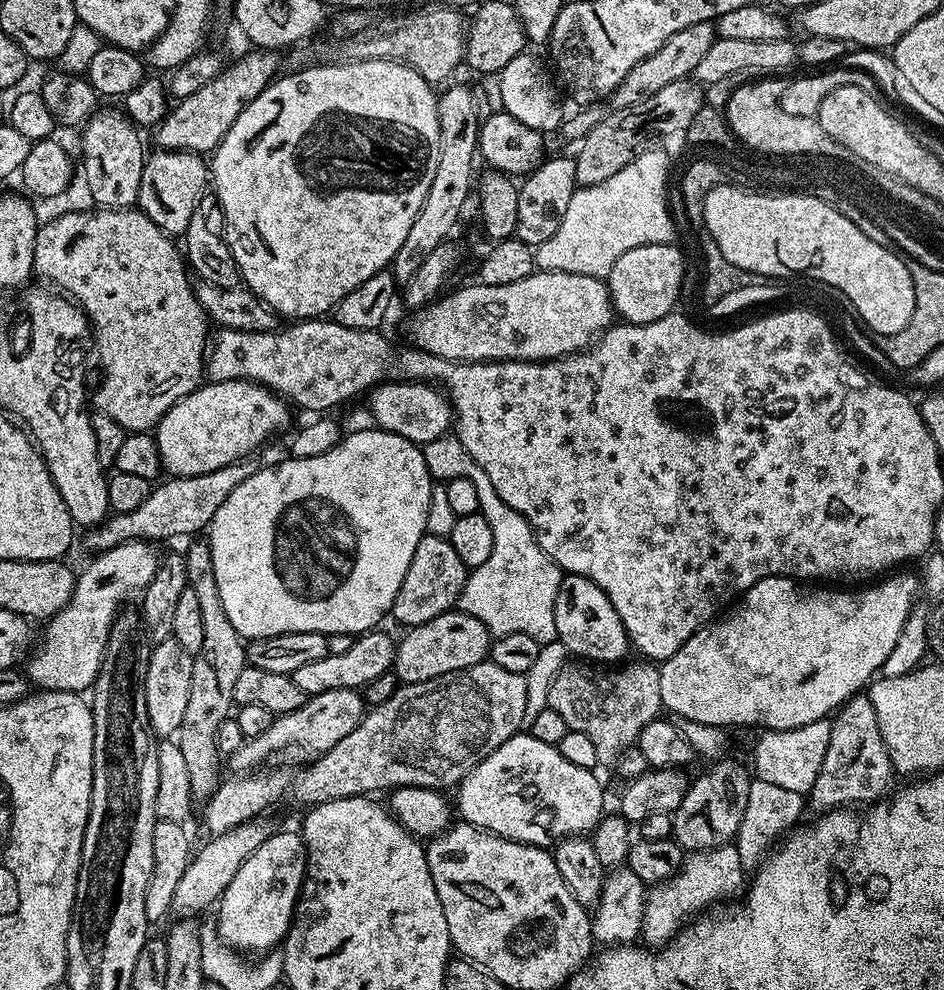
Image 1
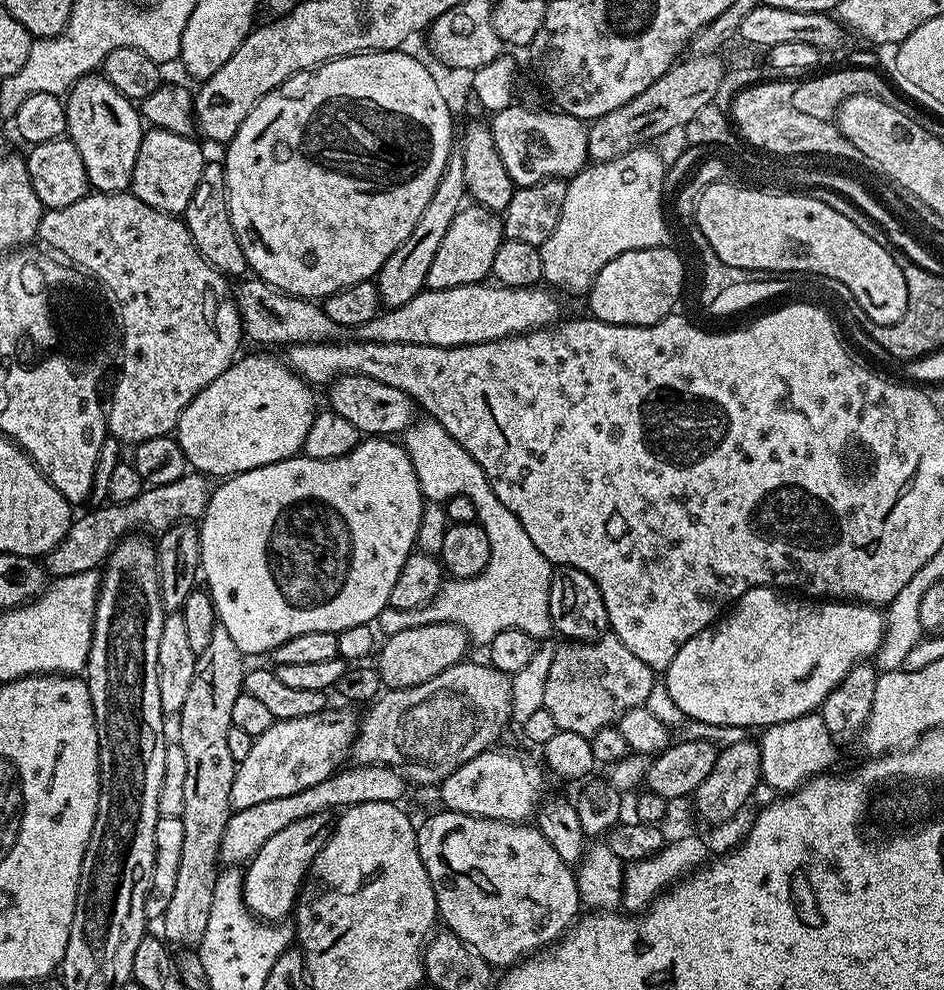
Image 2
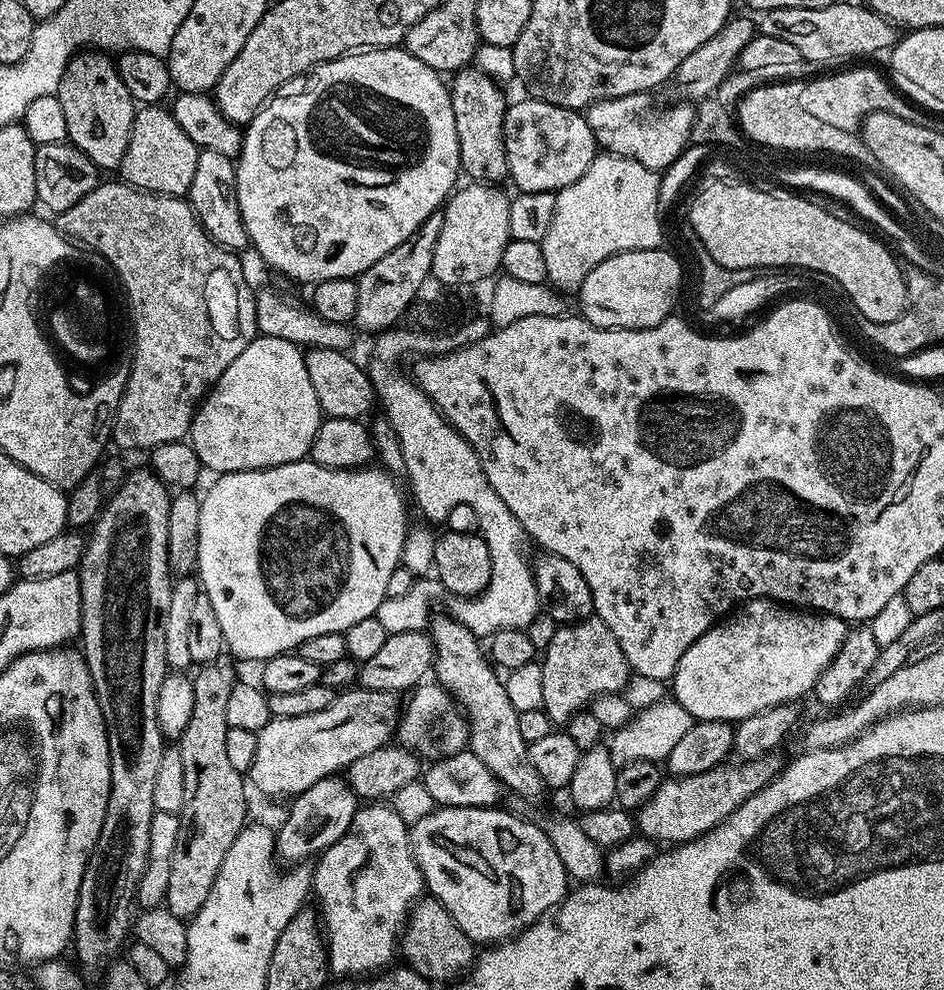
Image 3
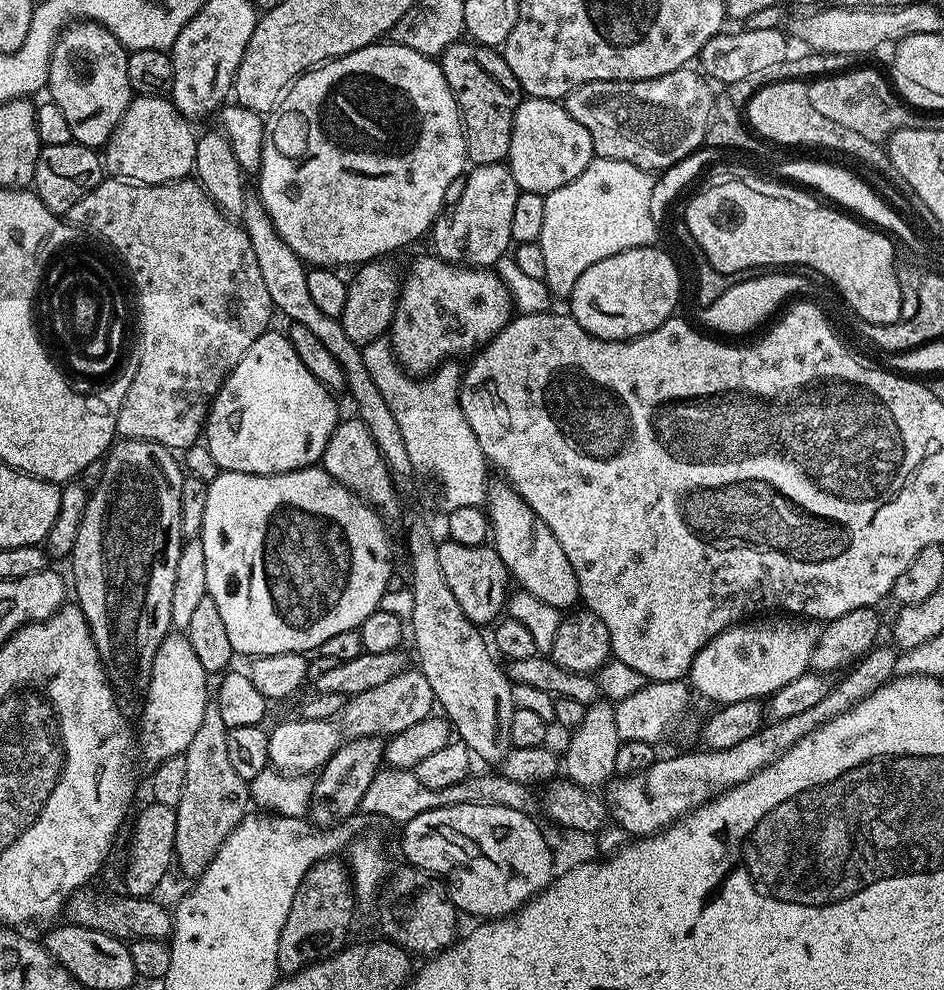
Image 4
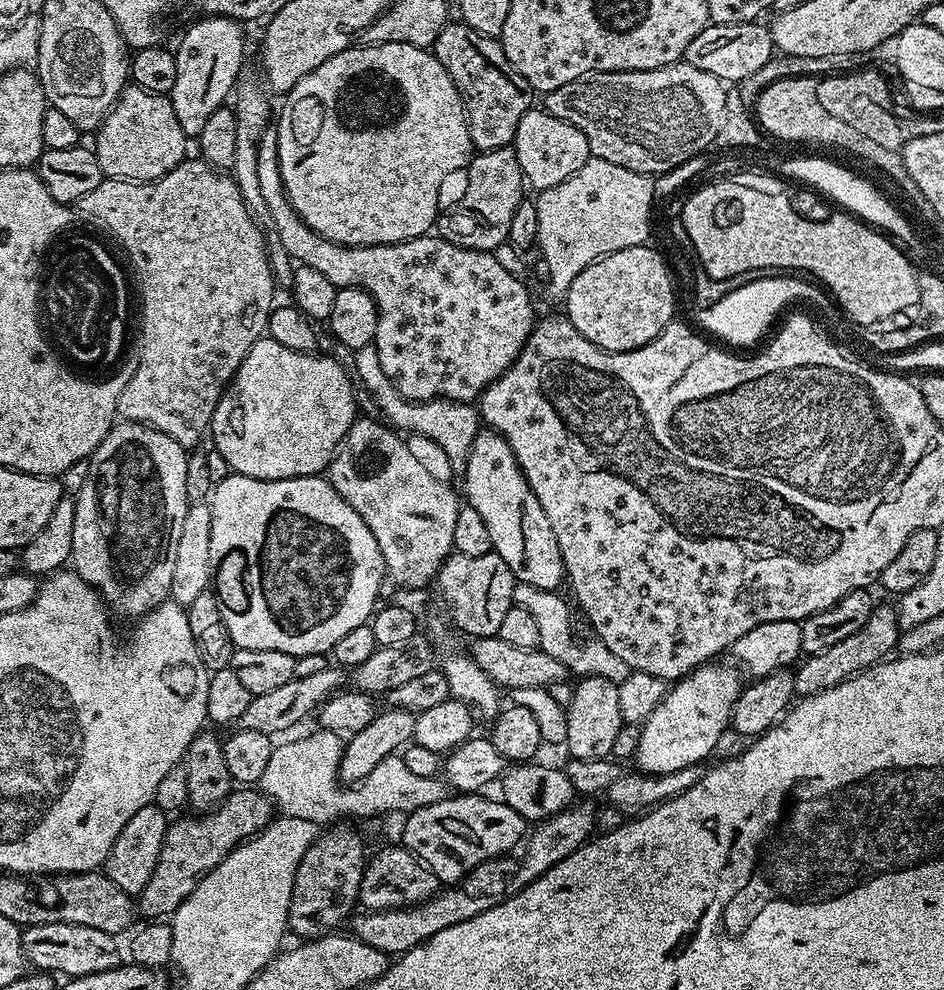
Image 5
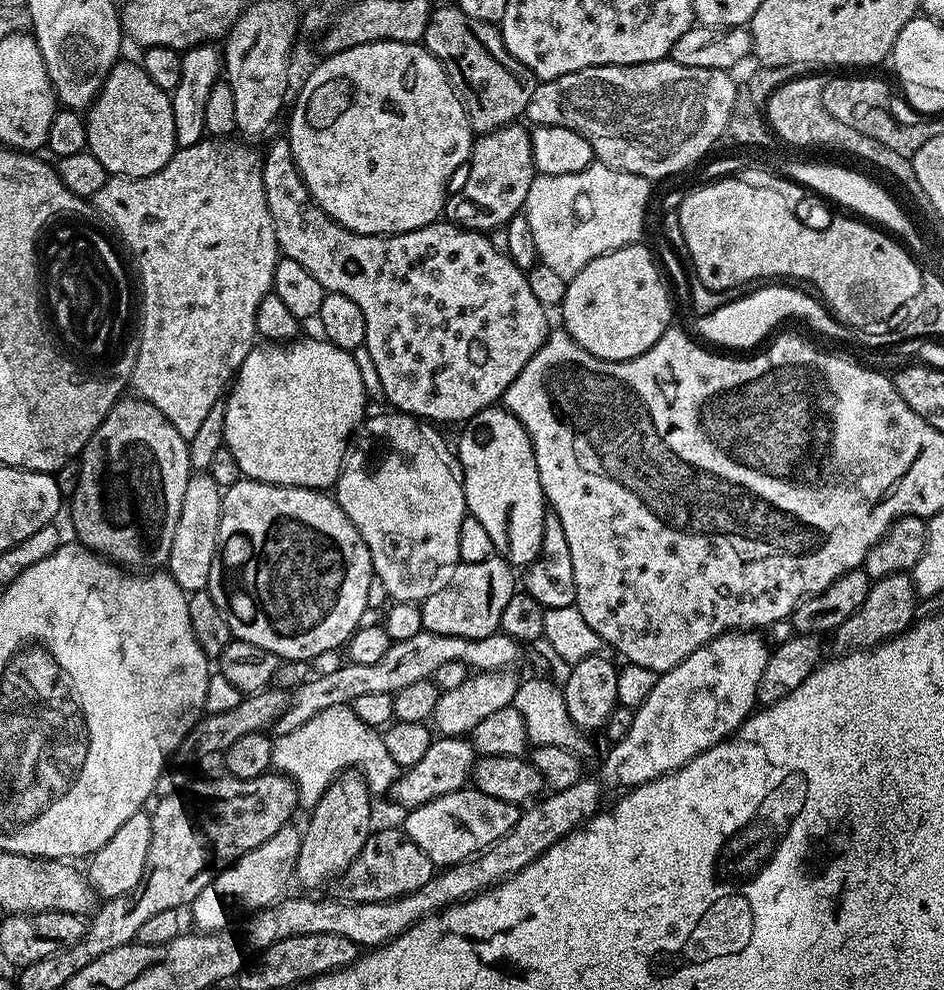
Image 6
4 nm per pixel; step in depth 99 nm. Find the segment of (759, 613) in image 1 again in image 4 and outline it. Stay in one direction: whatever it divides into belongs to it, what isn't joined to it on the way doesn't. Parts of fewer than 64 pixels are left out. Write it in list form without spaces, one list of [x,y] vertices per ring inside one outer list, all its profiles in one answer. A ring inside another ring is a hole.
[[[772,614],[767,618],[748,618],[738,624],[733,624],[722,634],[718,634],[698,654],[692,663],[690,684],[708,700],[713,700],[713,705],[723,706],[734,702],[747,700],[763,701],[770,698],[782,686],[794,682],[805,672],[809,671],[814,654],[814,646],[820,637],[820,628],[813,621],[791,614]]]

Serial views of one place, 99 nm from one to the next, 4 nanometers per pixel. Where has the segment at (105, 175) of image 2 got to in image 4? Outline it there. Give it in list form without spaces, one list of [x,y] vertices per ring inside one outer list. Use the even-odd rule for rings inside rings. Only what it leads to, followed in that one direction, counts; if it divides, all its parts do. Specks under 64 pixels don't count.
[[[73,22],[60,33],[50,58],[46,92],[51,103],[66,114],[73,141],[87,148],[103,149],[130,106],[133,90],[126,78],[129,49],[123,48],[100,24]]]

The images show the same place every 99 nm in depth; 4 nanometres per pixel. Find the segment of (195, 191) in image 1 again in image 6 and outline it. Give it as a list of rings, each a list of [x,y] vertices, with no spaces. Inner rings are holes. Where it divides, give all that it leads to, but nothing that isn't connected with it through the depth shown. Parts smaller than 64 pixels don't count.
[[[127,58],[121,59],[108,71],[102,90],[87,109],[86,119],[87,151],[92,152],[113,177],[149,176],[162,170],[176,153],[178,145],[171,95],[154,86],[150,74],[146,74],[139,63],[132,61],[131,64]]]

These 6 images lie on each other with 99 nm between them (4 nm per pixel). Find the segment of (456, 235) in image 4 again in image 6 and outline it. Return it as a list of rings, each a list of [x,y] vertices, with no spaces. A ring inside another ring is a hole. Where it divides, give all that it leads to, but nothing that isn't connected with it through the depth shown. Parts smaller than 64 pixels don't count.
[[[513,122],[505,128],[477,135],[467,172],[468,177],[460,188],[460,197],[452,208],[451,219],[473,230],[505,227],[508,220],[523,209],[532,180],[538,175],[534,166],[531,131],[523,123]]]

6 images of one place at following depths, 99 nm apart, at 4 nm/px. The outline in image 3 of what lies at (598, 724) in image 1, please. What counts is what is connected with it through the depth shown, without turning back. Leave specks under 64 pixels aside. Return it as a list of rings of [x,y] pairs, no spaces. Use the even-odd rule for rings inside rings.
[[[595,614],[572,624],[559,625],[543,649],[540,669],[543,709],[558,726],[565,725],[562,723],[578,710],[585,709],[602,693],[621,693],[632,676],[618,638],[611,633],[610,626]]]

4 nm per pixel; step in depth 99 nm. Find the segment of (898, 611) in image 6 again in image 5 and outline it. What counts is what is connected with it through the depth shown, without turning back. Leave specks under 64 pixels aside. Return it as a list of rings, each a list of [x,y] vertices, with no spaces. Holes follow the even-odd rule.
[[[877,603],[872,609],[870,618],[862,630],[850,634],[850,638],[842,638],[842,642],[834,642],[824,652],[813,652],[795,669],[796,696],[803,698],[812,696],[815,692],[826,690],[830,686],[838,686],[843,680],[857,676],[873,668],[889,655],[891,648],[895,649],[900,643],[901,626],[897,620],[897,609],[891,604]]]

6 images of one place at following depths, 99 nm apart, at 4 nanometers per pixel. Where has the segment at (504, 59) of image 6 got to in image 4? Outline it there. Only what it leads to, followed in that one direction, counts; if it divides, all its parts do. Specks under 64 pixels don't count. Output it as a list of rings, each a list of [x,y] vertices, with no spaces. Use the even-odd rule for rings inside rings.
[[[462,38],[441,54],[438,63],[460,107],[469,161],[473,165],[507,161],[512,123],[522,93],[518,78],[514,78],[510,66],[506,66],[503,55],[497,49]]]

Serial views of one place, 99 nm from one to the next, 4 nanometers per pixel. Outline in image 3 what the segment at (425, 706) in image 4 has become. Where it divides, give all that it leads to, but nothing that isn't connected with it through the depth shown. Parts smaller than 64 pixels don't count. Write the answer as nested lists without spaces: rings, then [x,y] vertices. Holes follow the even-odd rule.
[[[353,686],[349,692],[341,691],[337,694],[334,702],[330,702],[326,710],[318,710],[318,714],[302,714],[302,718],[273,718],[262,731],[256,733],[257,749],[252,768],[246,773],[251,787],[253,784],[264,796],[295,798],[301,792],[310,790],[314,782],[343,773],[354,762],[358,762],[358,758],[385,747],[393,739],[402,711],[401,701],[396,700],[399,699],[394,692],[379,692]]]

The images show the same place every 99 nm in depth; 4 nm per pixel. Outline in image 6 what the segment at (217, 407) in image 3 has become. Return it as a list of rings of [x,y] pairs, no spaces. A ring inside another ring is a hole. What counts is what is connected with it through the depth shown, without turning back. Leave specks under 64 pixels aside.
[[[323,338],[304,339],[264,342],[246,354],[246,362],[237,370],[223,401],[224,447],[234,454],[234,462],[238,462],[247,479],[291,488],[328,490],[340,476],[350,441],[365,419],[364,407],[370,403],[370,397],[362,384],[362,374],[358,374],[355,355],[349,349],[334,346]]]

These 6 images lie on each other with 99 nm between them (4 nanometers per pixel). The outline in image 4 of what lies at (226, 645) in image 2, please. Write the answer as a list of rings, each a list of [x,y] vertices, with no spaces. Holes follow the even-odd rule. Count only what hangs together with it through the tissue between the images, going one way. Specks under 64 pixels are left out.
[[[215,702],[208,703],[206,714],[202,714],[202,723],[183,755],[186,783],[182,786],[182,802],[178,802],[175,808],[174,864],[178,872],[180,868],[182,875],[191,878],[199,878],[204,873],[214,854],[218,854],[222,842],[226,842],[238,822],[242,822],[242,818],[250,812],[249,781],[240,778],[229,763],[226,747],[228,731],[226,722],[222,722],[222,714],[218,714],[218,706]]]

